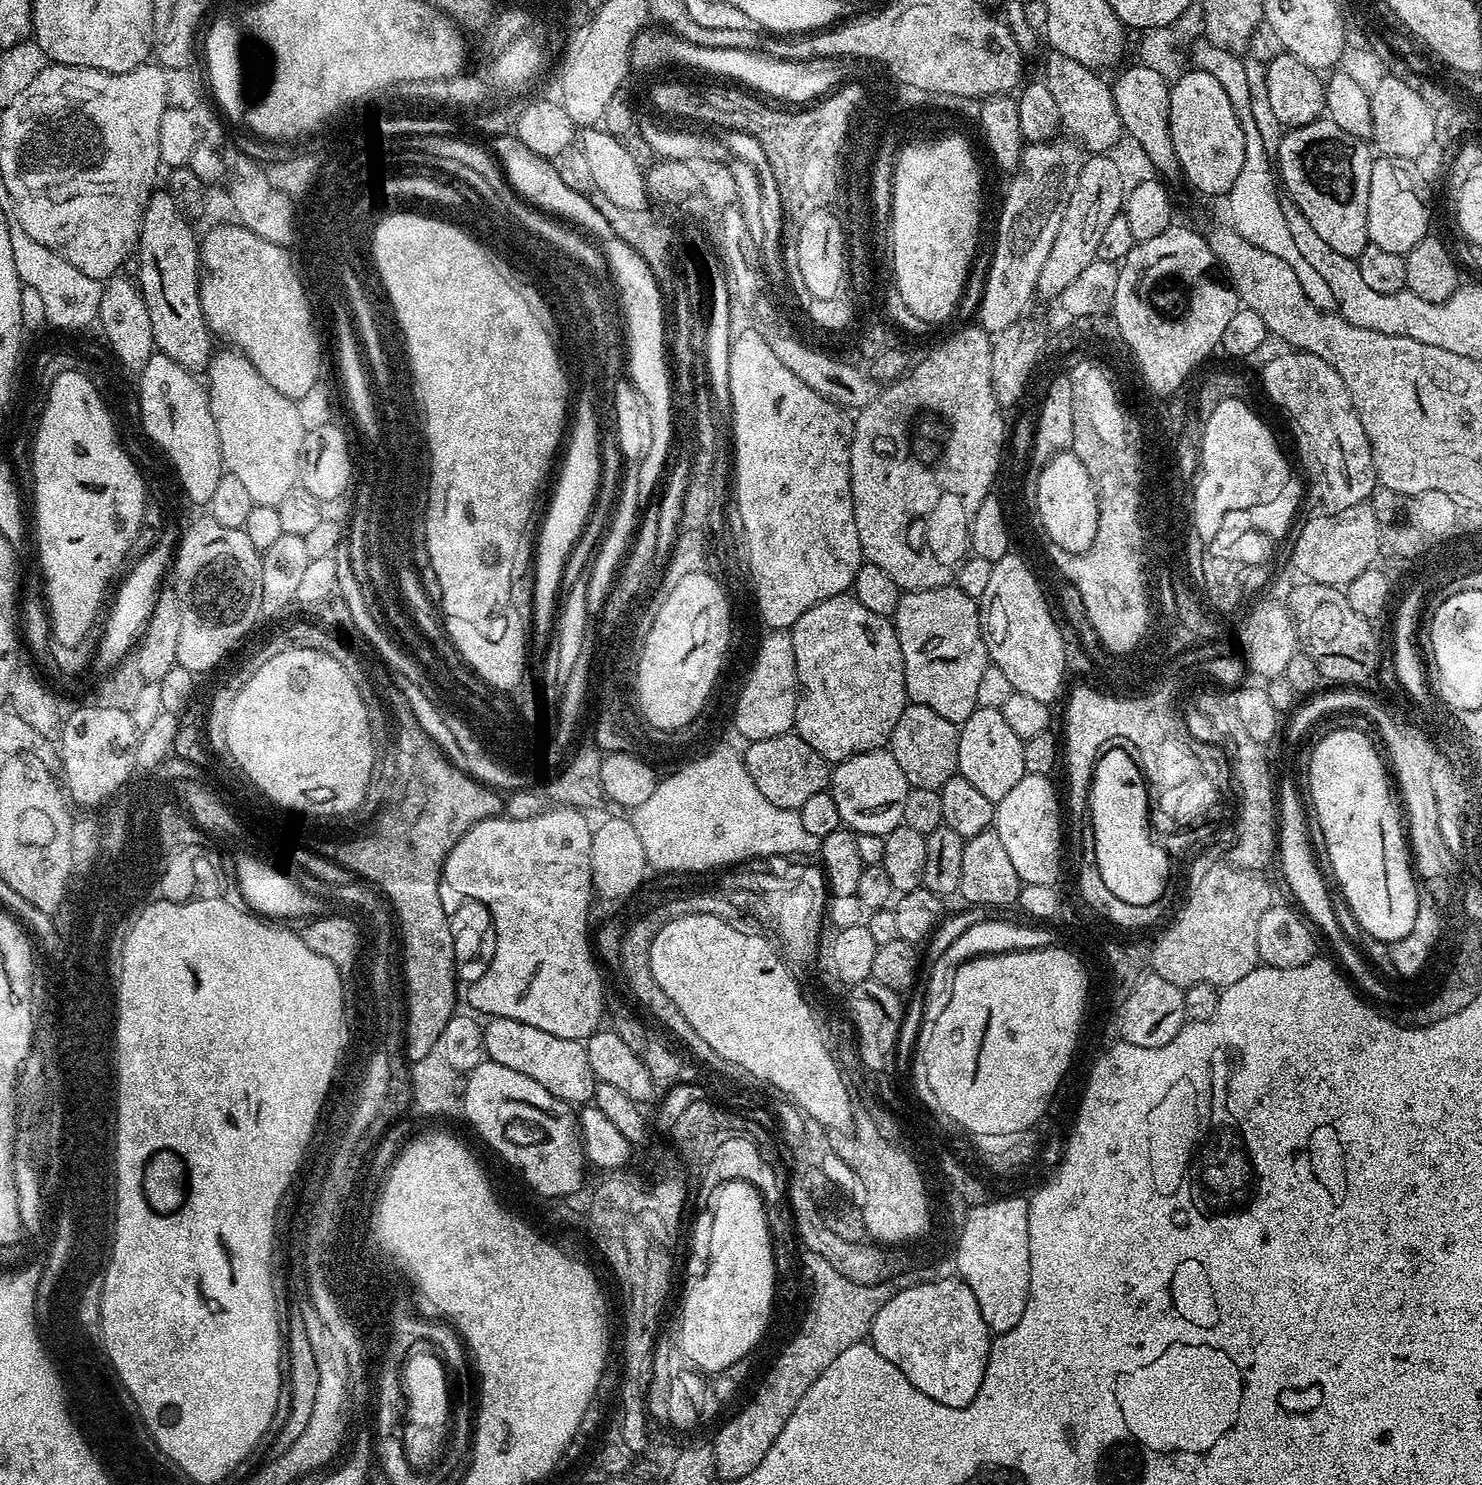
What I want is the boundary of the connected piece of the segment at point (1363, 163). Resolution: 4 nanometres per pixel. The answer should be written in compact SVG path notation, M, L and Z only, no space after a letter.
M1319 120L1301 128L1285 131L1278 149L1278 180L1287 199L1293 200L1298 210L1302 210L1306 222L1310 222L1310 226L1318 230L1322 242L1326 242L1330 250L1338 250L1338 254L1353 258L1359 258L1370 243L1368 203L1370 202L1370 176L1374 152L1369 145L1369 149L1366 145L1368 144L1356 136L1351 136L1338 125Z

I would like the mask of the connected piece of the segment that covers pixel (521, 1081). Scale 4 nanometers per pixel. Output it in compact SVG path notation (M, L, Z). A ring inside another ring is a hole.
M489 1060L480 1063L467 1075L466 1092L460 1099L460 1108L462 1112L464 1110L467 1120L482 1142L485 1142L488 1136L496 1136L496 1128L503 1126L504 1108L516 1108L516 1104L520 1104L520 1108L540 1107L544 1116L552 1116L552 1120L560 1120L560 1124L564 1124L564 1116L568 1116L568 1132L580 1132L571 1105L553 1096L536 1080ZM508 1100L512 1100L512 1104L508 1104Z

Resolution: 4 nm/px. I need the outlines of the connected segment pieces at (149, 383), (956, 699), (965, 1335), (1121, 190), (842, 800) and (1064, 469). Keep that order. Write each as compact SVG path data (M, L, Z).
M153 351L146 366L139 369L138 376L144 379L144 385L138 389L144 394L144 403L138 406L140 420L144 423L144 434L147 438L160 440L171 452L188 486L188 492L195 500L207 500L211 504L214 490L226 469L218 426L210 410L205 385L199 384L197 377L187 368L157 351Z
M955 586L908 590L900 597L894 623L904 659L904 691L907 699L934 710L934 714L942 714L942 718L951 724L964 724L966 718L970 718L970 714L977 709L978 682L982 679L982 670L986 670L990 662L988 648L984 645L984 629L977 601L962 594Z
M932 1278L929 1280L932 1280L929 1284L916 1284L913 1288L902 1289L901 1292L893 1291L892 1297L884 1303L882 1310L878 1310L878 1314L874 1318L870 1343L878 1350L878 1354L882 1354L882 1358L886 1358L886 1362L894 1362L894 1366L898 1366L898 1370L902 1370L902 1374L906 1374L906 1378L910 1378L910 1382L914 1386L918 1386L918 1390L922 1390L922 1394L926 1394L926 1398L934 1398L934 1402L942 1406L967 1408L980 1392L982 1378L986 1374L988 1365L988 1354L992 1350L993 1337L982 1318L982 1310L978 1310L978 1298L974 1298L970 1286L966 1286L964 1281L959 1278Z
M1092 154L1085 159L1078 186L1074 186L1074 194L1070 194L1070 202L1066 202L1066 214L1062 214L1062 226L1058 226L1058 234L1054 238L1054 246L1050 246L1050 254L1046 254L1046 262L1042 262L1042 270L1038 274L1036 296L1039 299L1055 301L1090 266L1097 260L1098 244L1114 217L1122 212L1126 187L1118 169L1108 154Z
M888 750L851 756L848 760L839 761L830 772L830 791L834 806L838 806L841 825L847 826L856 834L865 832L885 837L895 833L895 828L899 829L904 822L909 787L906 774L902 774L902 766L894 762L891 751Z
M1072 451L1058 454L1046 467L1039 469L1034 483L1036 505L1044 512L1047 533L1053 545L1066 551L1081 553L1094 542L1098 530L1100 501L1096 499L1095 482L1086 466L1078 462Z

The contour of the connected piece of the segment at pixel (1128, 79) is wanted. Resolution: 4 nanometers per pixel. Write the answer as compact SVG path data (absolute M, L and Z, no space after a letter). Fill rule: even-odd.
M1151 66L1128 68L1111 85L1114 106L1123 124L1123 131L1133 136L1146 150L1155 171L1172 176L1177 175L1178 165L1170 126L1170 84L1158 69Z

